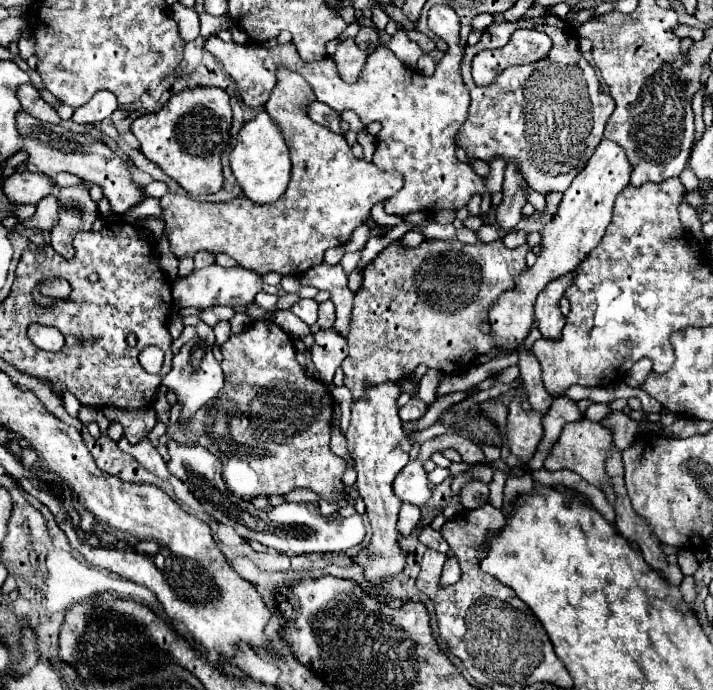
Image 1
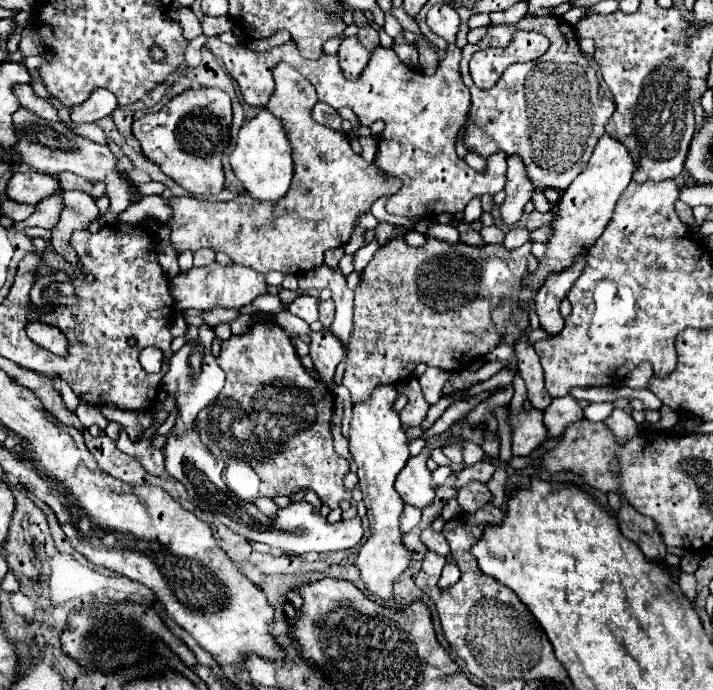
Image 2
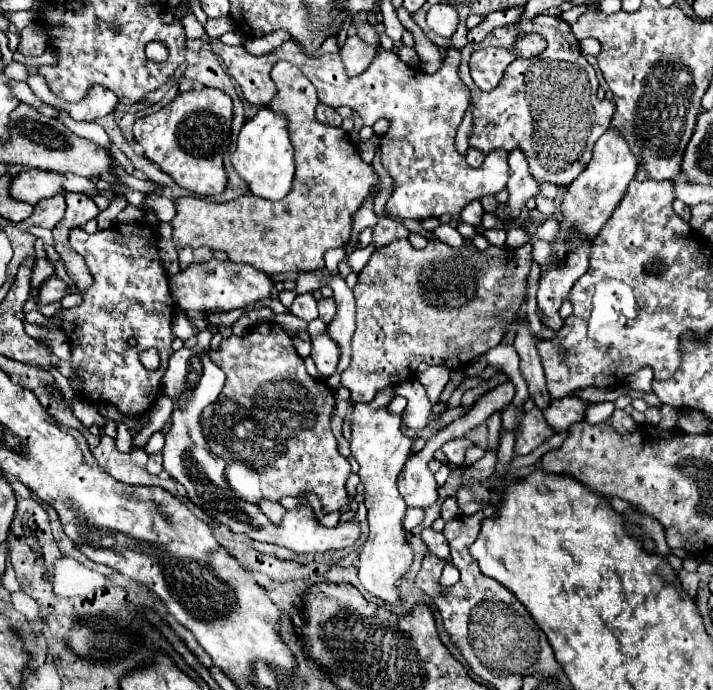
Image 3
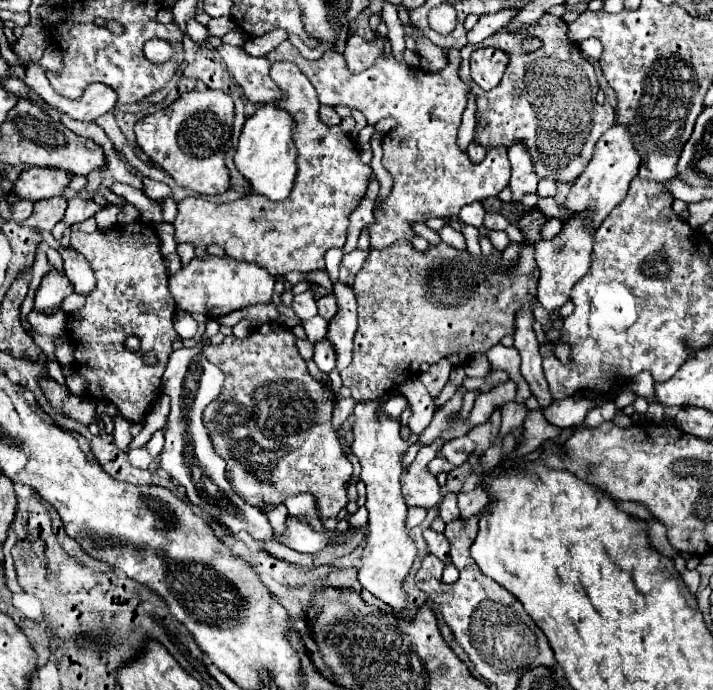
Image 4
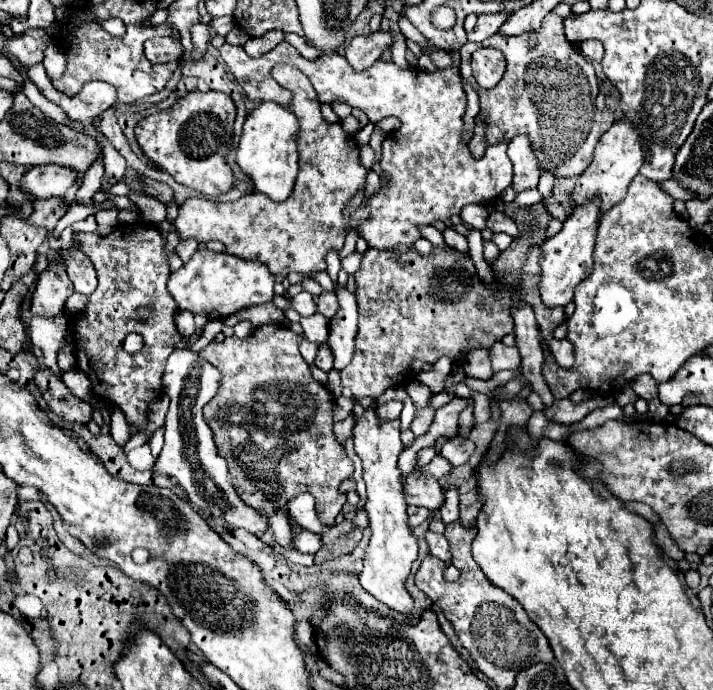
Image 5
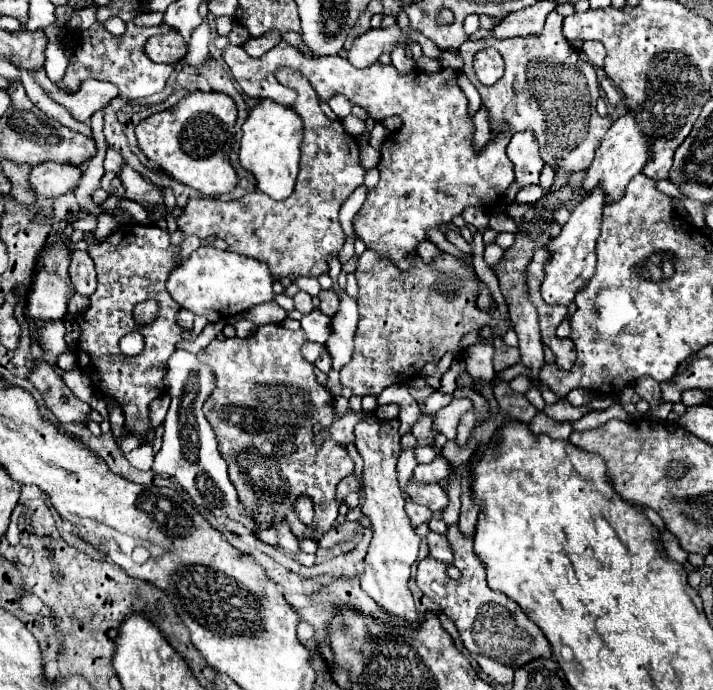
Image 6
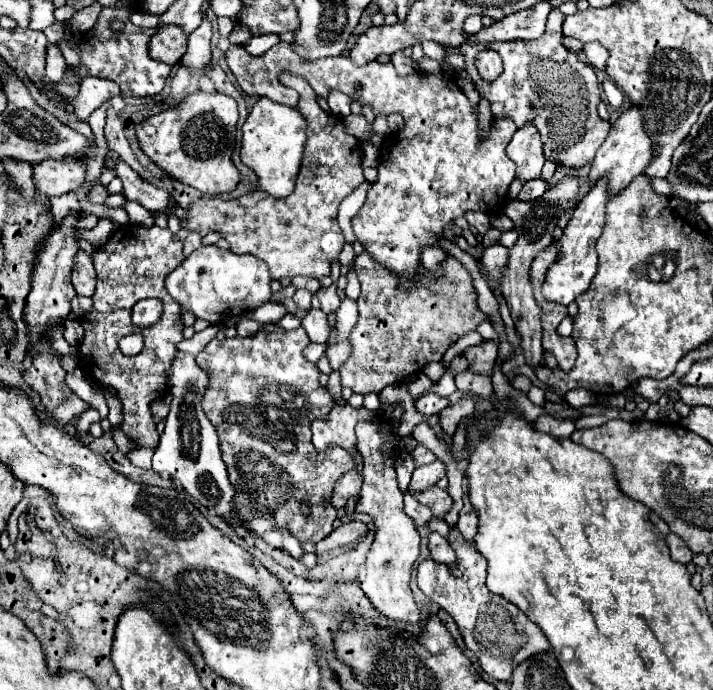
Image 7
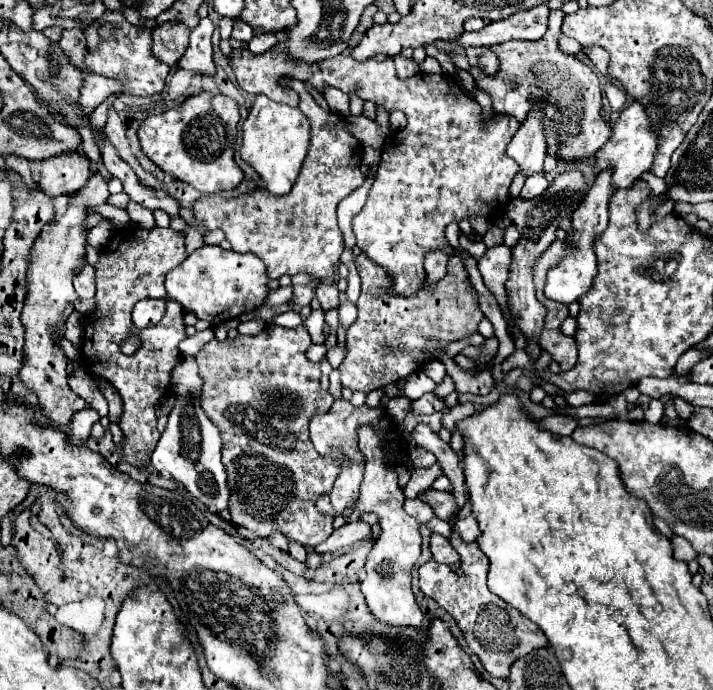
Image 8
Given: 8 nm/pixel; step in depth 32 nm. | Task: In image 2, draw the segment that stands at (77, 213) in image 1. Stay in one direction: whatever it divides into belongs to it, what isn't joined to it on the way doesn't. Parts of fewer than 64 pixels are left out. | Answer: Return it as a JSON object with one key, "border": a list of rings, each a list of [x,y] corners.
{"border":[[[60,190],[64,210],[60,212],[60,222],[52,228],[52,248],[64,256],[68,262],[76,264],[76,252],[70,246],[74,230],[86,230],[98,216],[100,210],[90,194],[84,190]]]}

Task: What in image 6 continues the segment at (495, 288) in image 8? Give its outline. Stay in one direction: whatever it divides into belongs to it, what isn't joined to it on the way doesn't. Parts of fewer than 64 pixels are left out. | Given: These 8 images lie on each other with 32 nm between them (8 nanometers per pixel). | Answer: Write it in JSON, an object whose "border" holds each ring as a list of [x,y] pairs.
{"border":[[[486,244],[486,248],[484,248],[484,260],[488,262],[490,268],[496,266],[502,256],[504,256],[504,250],[498,244]]]}

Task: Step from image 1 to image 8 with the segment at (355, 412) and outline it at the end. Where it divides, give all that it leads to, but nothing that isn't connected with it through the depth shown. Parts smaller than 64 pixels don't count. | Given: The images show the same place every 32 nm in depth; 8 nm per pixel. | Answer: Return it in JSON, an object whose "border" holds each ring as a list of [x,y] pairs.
{"border":[[[372,426],[358,428],[358,448],[366,458],[364,480],[360,486],[360,504],[356,504],[358,512],[374,512],[378,516],[380,536],[374,540],[374,546],[366,560],[366,578],[362,580],[362,592],[366,596],[368,608],[372,614],[386,622],[388,626],[412,626],[422,628],[424,614],[416,604],[412,594],[412,568],[420,556],[420,524],[404,512],[404,494],[398,486],[396,472],[388,468],[388,440],[384,436],[376,436]]]}

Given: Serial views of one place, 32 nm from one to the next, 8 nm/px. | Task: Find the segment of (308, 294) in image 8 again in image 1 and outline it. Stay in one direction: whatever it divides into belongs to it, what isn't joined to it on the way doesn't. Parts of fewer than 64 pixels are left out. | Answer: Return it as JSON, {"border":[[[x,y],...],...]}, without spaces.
{"border":[[[302,298],[298,304],[294,304],[294,308],[292,308],[292,312],[302,320],[302,322],[306,322],[308,326],[312,326],[312,324],[316,324],[316,310],[318,310],[318,304],[314,302],[314,300],[306,300],[306,298]]]}

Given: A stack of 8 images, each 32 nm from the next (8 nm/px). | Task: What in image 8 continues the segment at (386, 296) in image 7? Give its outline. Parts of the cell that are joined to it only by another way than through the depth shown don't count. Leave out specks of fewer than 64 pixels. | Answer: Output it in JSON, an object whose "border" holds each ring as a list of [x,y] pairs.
{"border":[[[368,256],[356,258],[356,268],[362,280],[362,294],[358,298],[358,318],[348,328],[346,344],[348,356],[340,364],[342,386],[360,392],[372,392],[384,388],[390,382],[398,382],[430,360],[438,360],[438,354],[454,340],[470,336],[478,330],[484,318],[478,308],[478,294],[470,284],[468,272],[458,256],[448,258],[448,272],[436,284],[424,282],[424,288],[412,296],[394,294],[392,278],[378,268]]]}

